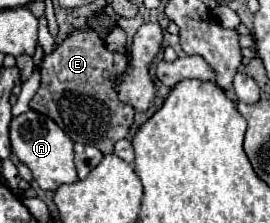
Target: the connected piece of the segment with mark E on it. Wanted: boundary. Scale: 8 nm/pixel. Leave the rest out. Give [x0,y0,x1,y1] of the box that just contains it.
[30,28,134,154]

